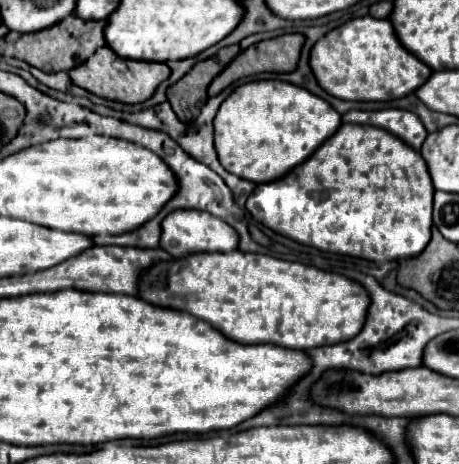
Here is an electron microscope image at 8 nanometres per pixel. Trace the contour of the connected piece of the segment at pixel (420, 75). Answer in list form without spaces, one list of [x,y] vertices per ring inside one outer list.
[[[371,16],[347,20],[321,36],[311,48],[309,66],[319,86],[341,100],[401,98],[417,90],[431,74],[429,66],[399,44],[389,20],[377,20]]]

